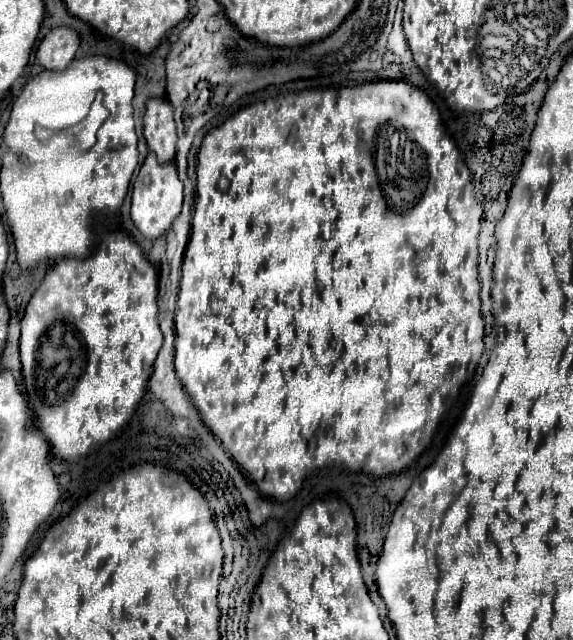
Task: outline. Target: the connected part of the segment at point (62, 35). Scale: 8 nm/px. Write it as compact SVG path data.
M68 27L52 29L38 45L36 59L42 69L64 71L78 51L80 39L78 33Z

